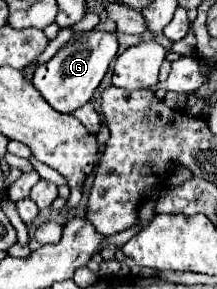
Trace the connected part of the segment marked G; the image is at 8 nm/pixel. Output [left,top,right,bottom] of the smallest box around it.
[33,31,117,113]

